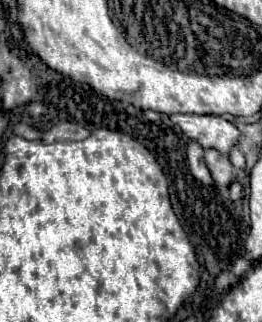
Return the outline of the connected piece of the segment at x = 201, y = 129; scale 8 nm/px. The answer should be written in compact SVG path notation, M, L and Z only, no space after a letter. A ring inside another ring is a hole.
M171 115L171 121L203 149L213 147L221 153L229 153L239 139L239 129L217 115Z

